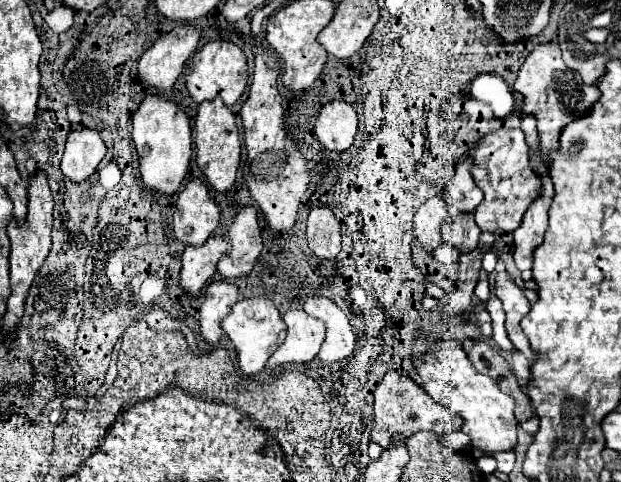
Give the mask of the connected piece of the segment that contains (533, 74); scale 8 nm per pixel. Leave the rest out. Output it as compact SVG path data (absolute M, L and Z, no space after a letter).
M547 41L533 47L533 51L527 55L525 63L519 69L519 75L515 79L513 89L525 97L523 101L523 113L531 113L537 117L537 131L541 139L541 153L547 161L549 149L557 149L559 131L573 119L587 113L587 109L599 99L599 89L595 85L583 83L575 71L571 71L561 57L559 43Z

